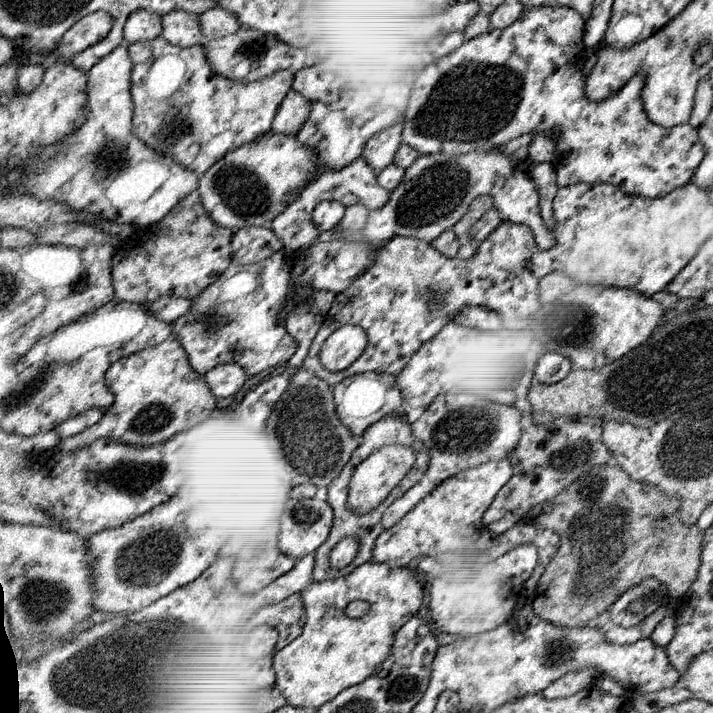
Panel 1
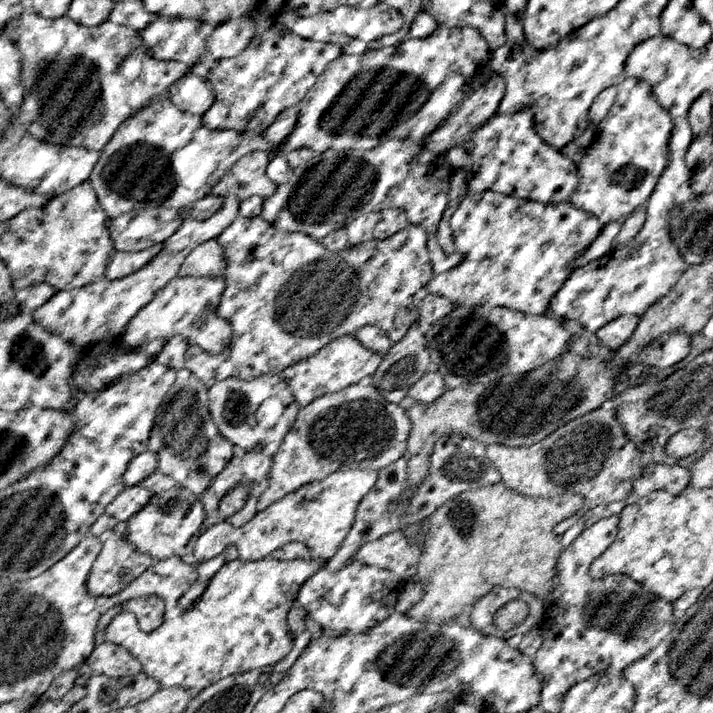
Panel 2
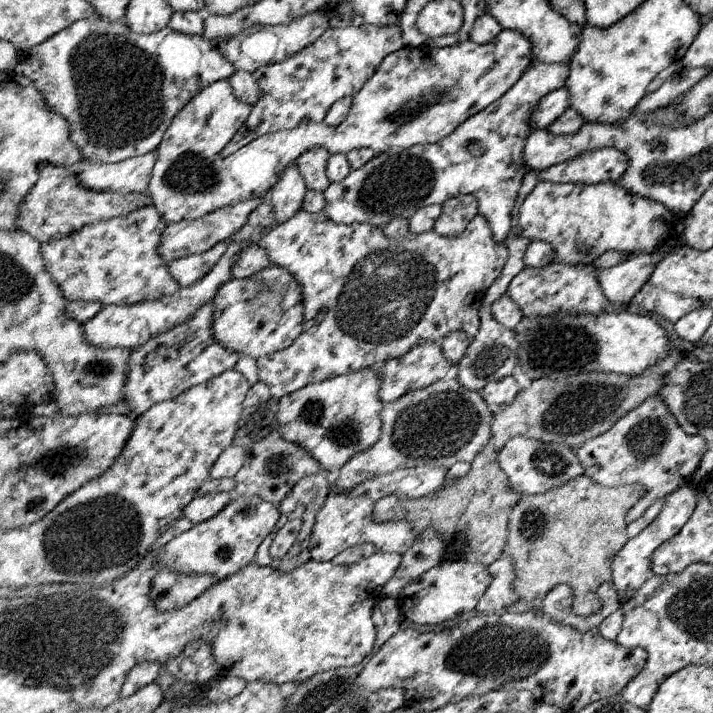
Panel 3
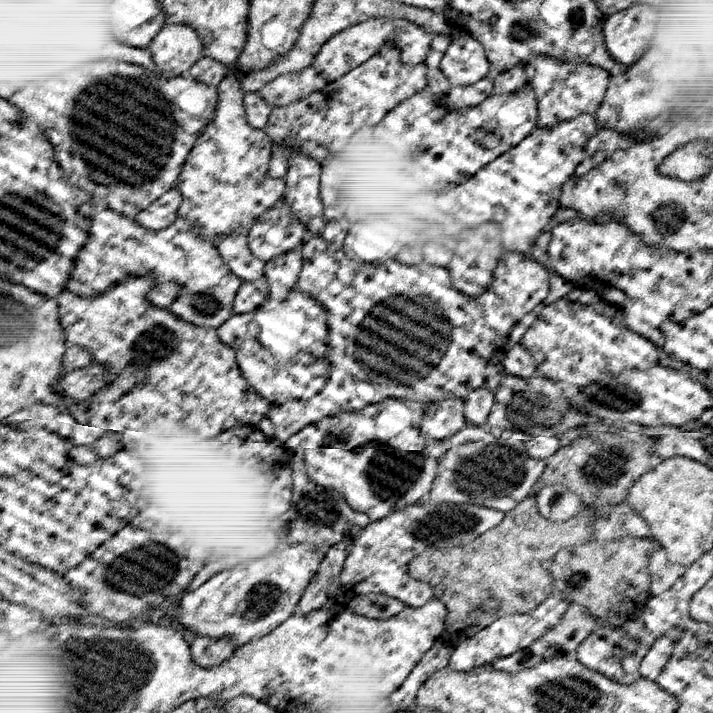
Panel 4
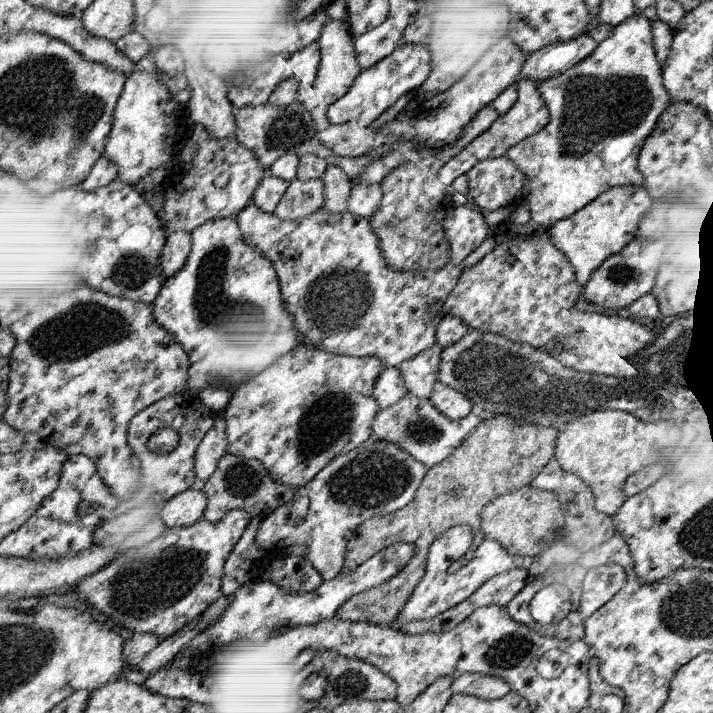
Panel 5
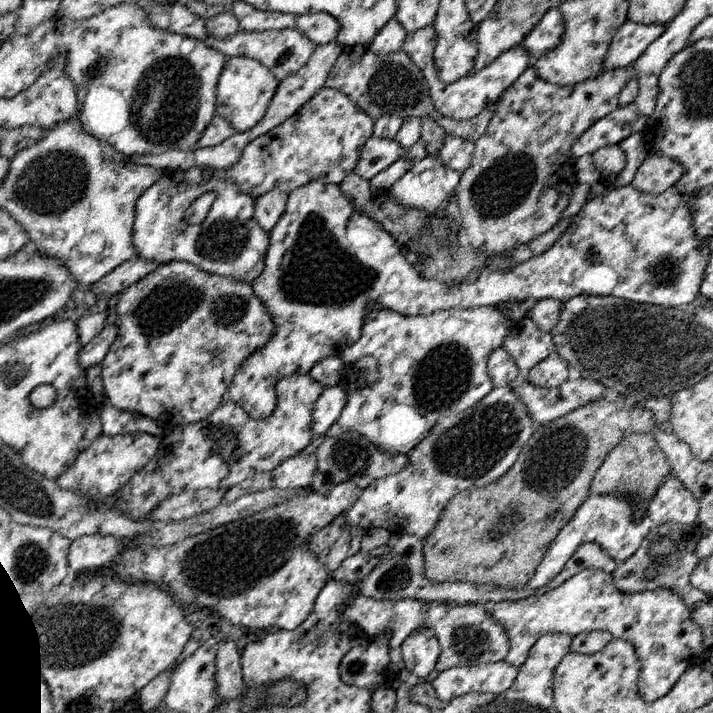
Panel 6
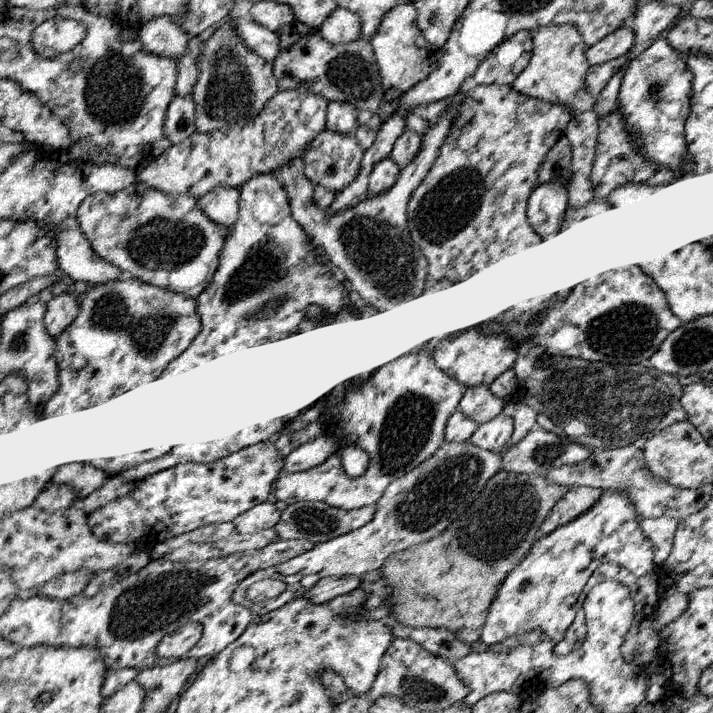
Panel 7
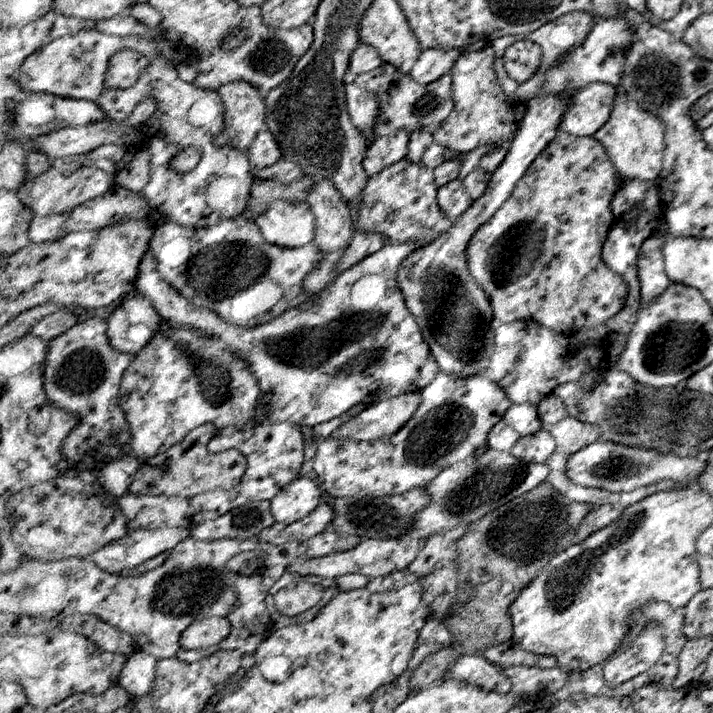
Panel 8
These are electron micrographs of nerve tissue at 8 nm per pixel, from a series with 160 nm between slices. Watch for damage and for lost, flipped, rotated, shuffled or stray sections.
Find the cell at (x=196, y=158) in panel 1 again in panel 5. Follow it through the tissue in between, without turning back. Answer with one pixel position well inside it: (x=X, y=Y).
(x=47, y=113)

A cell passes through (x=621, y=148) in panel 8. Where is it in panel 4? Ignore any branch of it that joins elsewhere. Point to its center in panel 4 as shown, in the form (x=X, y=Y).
(x=564, y=90)

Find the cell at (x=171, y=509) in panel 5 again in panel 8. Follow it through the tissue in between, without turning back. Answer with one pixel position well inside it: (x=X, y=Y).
(x=299, y=499)

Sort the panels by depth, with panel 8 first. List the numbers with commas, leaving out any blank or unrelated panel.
8, 7, 6, 5, 4, 3, 2, 1

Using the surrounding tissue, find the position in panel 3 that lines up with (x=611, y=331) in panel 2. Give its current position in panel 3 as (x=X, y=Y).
(x=673, y=319)

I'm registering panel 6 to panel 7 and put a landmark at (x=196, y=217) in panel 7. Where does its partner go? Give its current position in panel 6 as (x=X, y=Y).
(x=249, y=213)

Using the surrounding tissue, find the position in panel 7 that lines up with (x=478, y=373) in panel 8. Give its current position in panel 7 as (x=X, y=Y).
(x=432, y=369)

